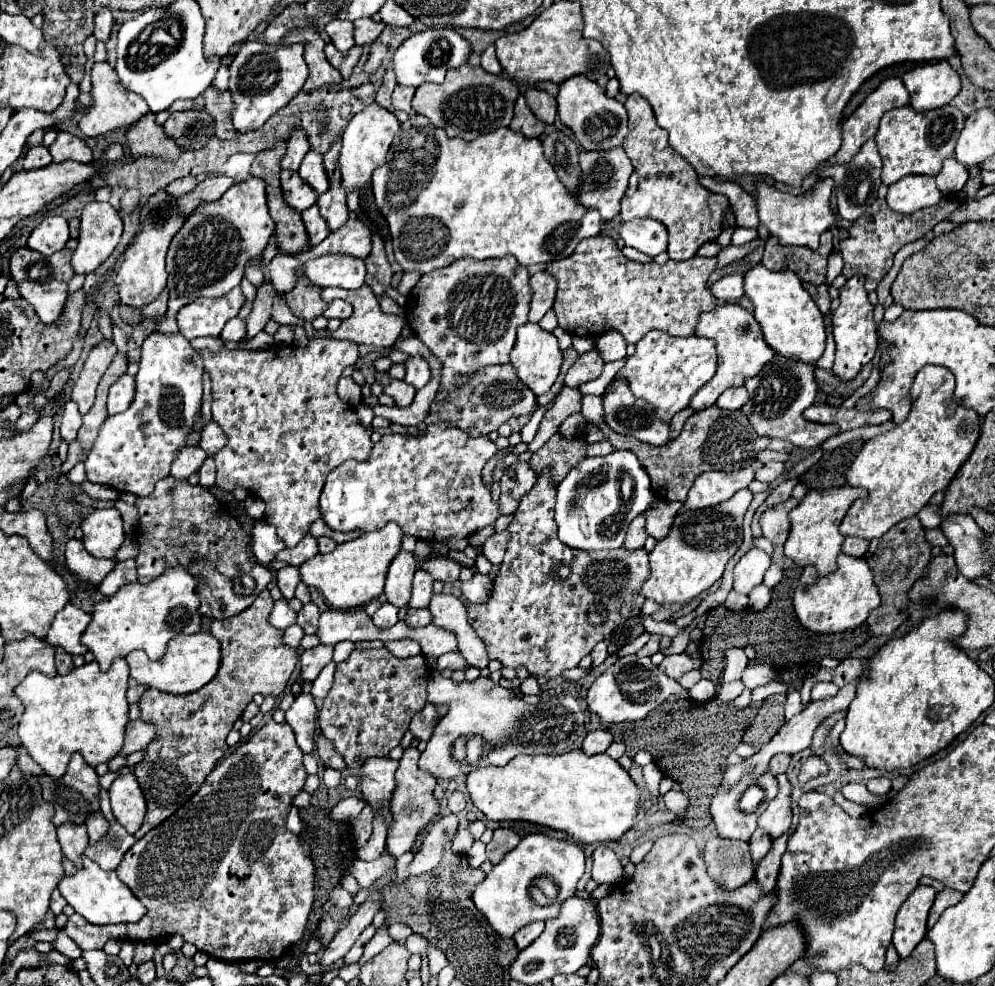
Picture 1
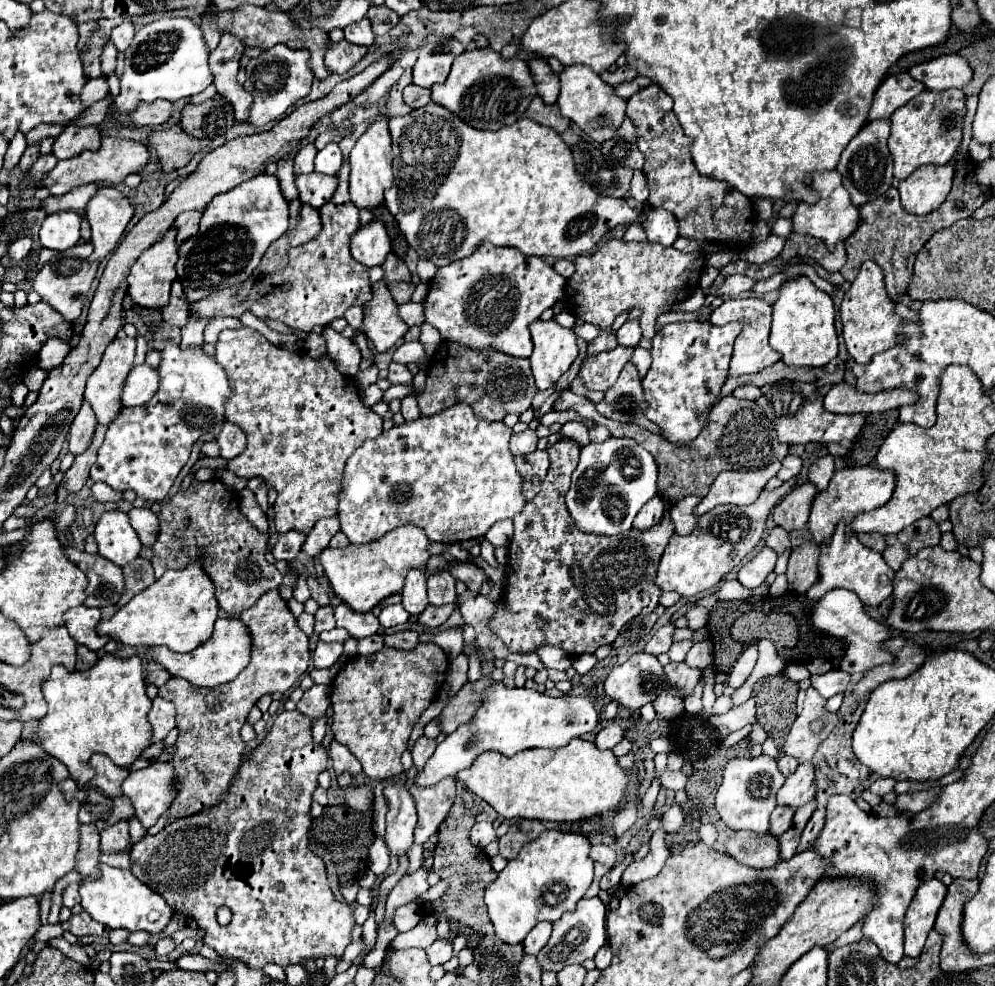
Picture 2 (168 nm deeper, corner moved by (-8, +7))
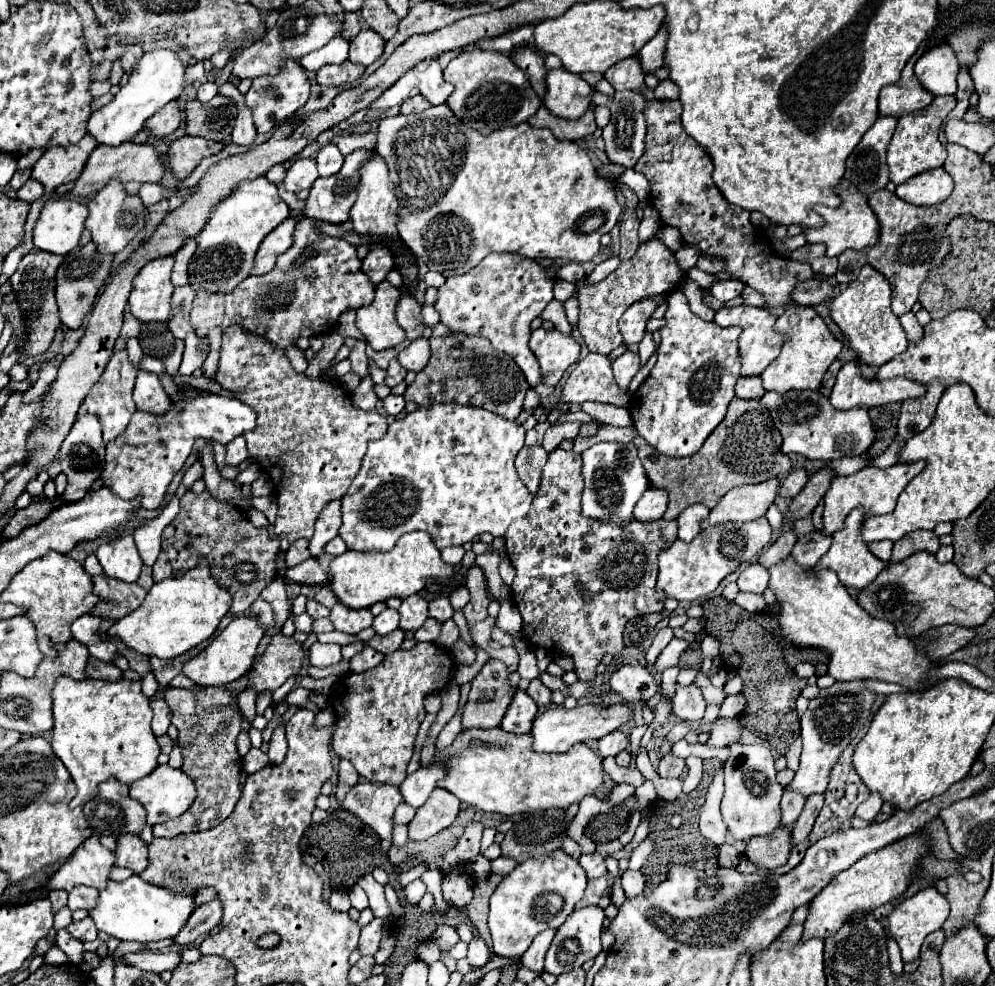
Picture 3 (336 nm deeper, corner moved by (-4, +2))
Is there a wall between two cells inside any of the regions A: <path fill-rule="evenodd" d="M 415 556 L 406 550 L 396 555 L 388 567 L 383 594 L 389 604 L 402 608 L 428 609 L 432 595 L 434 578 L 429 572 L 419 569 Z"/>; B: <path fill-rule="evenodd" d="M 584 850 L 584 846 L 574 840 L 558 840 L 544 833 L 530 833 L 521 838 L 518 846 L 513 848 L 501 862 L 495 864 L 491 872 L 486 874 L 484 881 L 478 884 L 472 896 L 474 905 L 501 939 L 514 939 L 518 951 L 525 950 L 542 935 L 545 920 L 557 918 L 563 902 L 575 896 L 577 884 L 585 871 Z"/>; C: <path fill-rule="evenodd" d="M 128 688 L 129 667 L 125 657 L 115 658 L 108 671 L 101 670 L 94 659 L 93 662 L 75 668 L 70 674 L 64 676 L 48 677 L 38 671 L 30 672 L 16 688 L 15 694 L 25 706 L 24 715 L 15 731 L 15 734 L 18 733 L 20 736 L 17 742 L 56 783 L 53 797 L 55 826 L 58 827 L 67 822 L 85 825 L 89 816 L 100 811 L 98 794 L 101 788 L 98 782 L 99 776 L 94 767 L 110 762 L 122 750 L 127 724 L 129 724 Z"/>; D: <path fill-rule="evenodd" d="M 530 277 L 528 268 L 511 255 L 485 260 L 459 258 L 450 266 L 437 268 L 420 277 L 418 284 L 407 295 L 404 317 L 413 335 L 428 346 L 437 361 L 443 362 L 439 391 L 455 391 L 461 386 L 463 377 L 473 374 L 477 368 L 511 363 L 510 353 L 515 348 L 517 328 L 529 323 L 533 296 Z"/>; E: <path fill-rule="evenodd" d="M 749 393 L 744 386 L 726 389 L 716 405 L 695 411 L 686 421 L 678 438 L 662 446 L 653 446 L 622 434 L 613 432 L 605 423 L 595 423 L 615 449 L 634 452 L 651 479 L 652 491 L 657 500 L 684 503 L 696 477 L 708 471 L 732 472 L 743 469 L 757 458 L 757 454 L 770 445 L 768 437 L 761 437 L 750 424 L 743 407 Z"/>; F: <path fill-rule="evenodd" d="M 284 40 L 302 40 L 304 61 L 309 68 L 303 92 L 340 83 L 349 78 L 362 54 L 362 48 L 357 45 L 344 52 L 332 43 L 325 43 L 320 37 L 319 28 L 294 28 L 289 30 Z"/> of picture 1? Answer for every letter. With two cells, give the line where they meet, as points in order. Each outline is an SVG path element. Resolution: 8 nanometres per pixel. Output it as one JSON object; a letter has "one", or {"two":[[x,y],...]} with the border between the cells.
{"A":{"two":[[418,568],[412,578],[409,605]]},"B":{"two":[[544,921],[539,920],[526,924],[513,938]]},"C":{"two":[[93,767],[76,752],[69,760],[63,774],[54,780]]},"D":"one","E":{"two":[[714,405],[723,409],[732,410],[739,408],[741,410]]},"F":{"two":[[325,43],[323,52],[327,61],[343,78]]}}

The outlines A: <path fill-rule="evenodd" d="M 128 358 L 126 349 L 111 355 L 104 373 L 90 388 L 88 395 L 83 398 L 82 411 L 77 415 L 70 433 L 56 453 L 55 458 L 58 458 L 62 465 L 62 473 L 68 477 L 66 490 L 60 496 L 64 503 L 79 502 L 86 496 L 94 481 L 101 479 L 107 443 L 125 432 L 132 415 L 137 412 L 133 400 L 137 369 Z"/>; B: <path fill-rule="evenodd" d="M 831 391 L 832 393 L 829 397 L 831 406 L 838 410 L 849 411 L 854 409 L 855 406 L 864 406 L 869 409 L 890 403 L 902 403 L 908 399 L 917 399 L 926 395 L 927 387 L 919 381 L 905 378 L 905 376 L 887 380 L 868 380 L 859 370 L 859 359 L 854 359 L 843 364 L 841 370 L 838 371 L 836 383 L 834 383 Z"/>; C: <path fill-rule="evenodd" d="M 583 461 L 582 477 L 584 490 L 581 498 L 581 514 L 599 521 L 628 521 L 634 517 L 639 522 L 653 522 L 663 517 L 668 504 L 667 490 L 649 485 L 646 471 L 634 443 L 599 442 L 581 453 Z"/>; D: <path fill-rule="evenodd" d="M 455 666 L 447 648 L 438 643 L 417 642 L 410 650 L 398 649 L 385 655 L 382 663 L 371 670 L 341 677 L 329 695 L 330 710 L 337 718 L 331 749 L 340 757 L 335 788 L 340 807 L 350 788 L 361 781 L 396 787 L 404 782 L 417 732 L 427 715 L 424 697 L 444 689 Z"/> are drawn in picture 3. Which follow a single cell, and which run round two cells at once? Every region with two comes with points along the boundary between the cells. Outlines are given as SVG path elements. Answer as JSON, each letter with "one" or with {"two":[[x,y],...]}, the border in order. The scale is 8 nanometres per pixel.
{"A":{"two":[[81,411],[91,413],[98,420],[102,430],[102,438],[106,443]]},"B":"one","C":{"two":[[649,485],[633,506],[633,516]]},"D":{"two":[[340,759],[347,759],[362,780]]}}

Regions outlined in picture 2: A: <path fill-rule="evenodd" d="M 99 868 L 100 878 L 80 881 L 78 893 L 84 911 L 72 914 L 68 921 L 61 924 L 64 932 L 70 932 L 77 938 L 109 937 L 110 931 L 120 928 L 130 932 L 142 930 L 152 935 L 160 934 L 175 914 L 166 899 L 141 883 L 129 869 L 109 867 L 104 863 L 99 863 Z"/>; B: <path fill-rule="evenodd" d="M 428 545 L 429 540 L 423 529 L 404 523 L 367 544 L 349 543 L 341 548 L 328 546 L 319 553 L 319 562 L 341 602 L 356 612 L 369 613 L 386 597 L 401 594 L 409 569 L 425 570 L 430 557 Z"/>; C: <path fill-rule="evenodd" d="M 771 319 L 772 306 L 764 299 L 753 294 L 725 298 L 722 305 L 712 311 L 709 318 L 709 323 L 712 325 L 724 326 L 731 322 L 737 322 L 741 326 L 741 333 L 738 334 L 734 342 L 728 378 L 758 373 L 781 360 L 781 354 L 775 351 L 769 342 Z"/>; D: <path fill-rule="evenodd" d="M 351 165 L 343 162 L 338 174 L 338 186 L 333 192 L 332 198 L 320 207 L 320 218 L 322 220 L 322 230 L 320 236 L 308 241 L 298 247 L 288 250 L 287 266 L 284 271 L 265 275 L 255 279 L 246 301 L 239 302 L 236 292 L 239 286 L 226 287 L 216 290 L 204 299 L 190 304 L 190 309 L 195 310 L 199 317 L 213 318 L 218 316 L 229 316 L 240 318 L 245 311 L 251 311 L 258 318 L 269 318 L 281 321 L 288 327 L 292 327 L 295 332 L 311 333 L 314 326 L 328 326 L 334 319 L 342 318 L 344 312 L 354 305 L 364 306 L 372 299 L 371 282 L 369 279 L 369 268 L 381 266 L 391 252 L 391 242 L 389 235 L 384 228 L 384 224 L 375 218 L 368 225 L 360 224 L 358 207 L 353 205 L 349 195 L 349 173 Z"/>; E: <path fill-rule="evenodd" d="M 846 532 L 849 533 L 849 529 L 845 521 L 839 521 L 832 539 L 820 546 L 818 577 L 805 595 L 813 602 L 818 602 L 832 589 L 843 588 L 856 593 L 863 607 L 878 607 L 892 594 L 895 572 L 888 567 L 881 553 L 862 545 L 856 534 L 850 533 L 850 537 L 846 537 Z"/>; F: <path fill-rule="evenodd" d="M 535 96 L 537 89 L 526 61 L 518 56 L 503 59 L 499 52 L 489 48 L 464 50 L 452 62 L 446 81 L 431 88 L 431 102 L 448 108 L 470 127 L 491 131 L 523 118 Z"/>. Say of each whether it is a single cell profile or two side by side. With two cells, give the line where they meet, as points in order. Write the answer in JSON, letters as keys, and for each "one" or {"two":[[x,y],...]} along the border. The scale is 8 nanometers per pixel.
{"A":{"two":[[83,911],[98,921],[112,929]]},"B":"one","C":"one","D":{"two":[[360,225],[350,237],[348,247],[350,253],[368,268]]},"E":"one","F":"one"}

